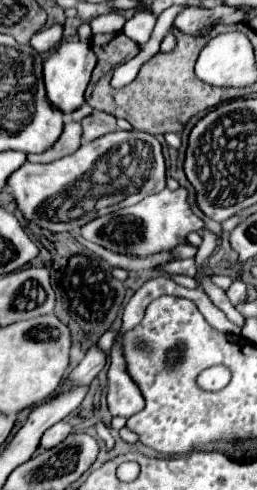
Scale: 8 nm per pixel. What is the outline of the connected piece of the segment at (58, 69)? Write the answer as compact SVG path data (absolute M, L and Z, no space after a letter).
M67 40L67 42L61 42L57 48L53 48L43 62L43 76L45 76L45 88L49 94L49 102L57 106L59 110L63 110L65 114L77 110L85 102L83 92L91 80L91 72L95 64L97 64L95 52L91 50L87 42Z

